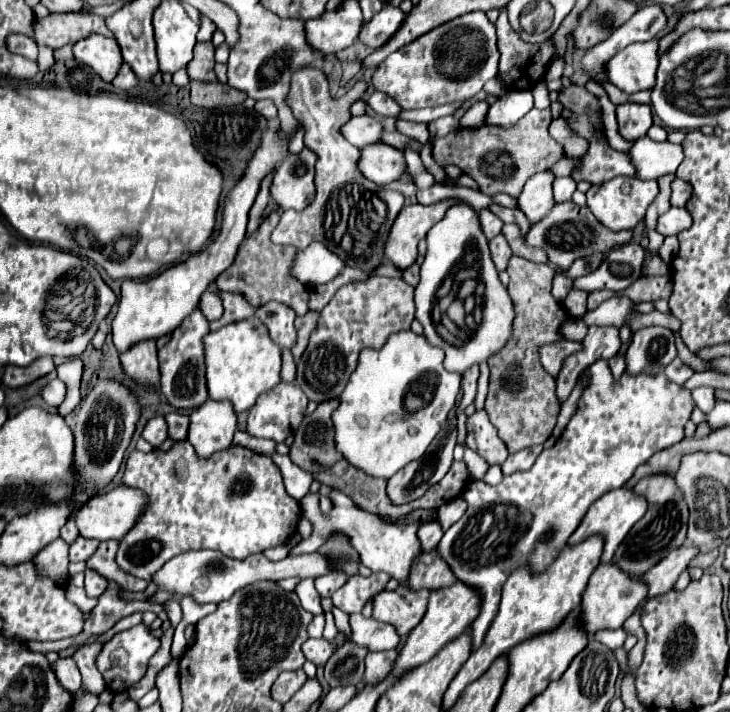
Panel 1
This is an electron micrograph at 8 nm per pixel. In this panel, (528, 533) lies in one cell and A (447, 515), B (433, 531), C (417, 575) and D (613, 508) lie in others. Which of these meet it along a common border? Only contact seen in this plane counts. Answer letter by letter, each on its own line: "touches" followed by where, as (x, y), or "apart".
A: touches (461, 515)
B: touches (440, 539)
C: touches (446, 563)
D: touches (589, 507)

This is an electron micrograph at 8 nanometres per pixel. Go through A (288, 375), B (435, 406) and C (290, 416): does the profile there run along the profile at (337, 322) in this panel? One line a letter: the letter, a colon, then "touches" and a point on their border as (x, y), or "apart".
A: touches (296, 371)
B: touches (371, 348)
C: touches (302, 390)

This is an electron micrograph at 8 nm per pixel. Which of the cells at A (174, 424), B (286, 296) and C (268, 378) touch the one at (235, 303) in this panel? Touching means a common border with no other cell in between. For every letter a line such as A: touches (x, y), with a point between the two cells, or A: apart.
A: apart
B: touches (235, 292)
C: touches (232, 322)

